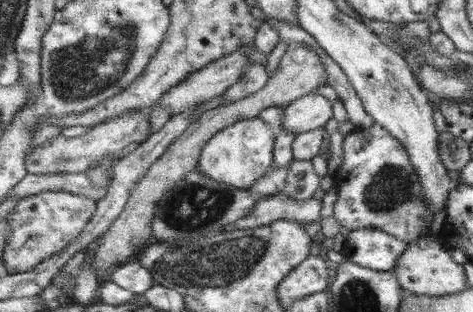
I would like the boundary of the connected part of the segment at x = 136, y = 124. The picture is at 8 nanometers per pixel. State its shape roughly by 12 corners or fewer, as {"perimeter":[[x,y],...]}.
{"perimeter":[[131,112],[79,138],[59,136],[25,158],[29,173],[87,172],[107,152],[152,136],[151,112]]}

